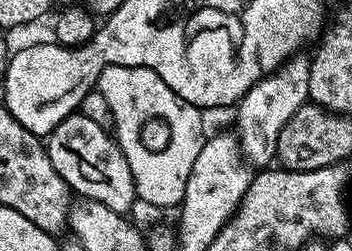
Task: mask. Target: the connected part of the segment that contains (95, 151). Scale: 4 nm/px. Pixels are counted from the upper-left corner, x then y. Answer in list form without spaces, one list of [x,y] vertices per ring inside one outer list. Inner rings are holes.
[[[79,112],[68,113],[47,136],[46,149],[50,156],[50,164],[54,164],[54,172],[62,176],[69,191],[76,193],[77,190],[81,199],[106,204],[106,208],[119,214],[124,214],[126,208],[122,203],[115,202],[104,194],[124,194],[126,201],[137,201],[134,176],[130,172],[130,164],[126,164],[126,156],[122,156],[115,137],[105,127],[94,124],[90,116]]]

